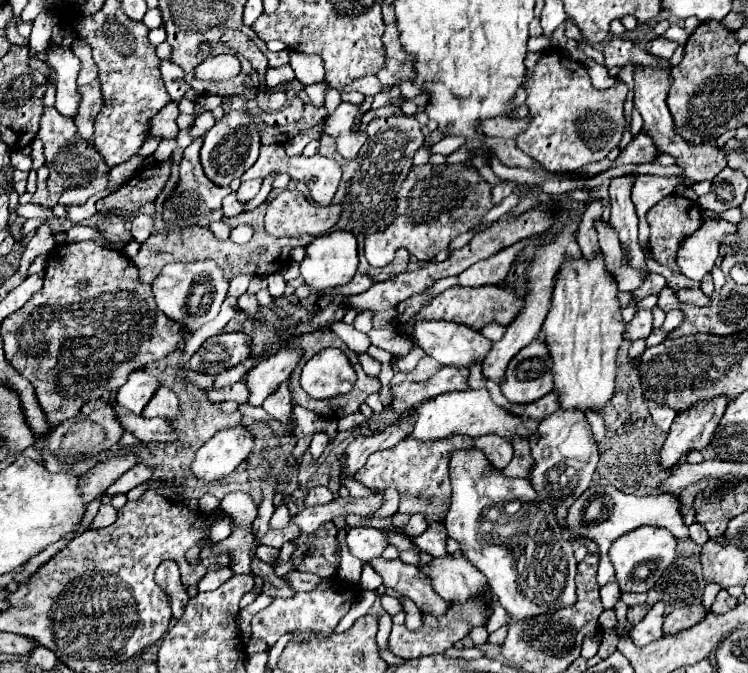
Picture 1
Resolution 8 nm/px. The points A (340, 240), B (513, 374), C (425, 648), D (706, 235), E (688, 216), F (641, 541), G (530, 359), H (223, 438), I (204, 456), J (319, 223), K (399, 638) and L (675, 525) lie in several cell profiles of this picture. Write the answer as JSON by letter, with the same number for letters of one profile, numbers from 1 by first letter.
{"A":1,"B":2,"C":3,"D":4,"E":5,"F":6,"G":2,"H":7,"I":7,"J":8,"K":3,"L":9}

